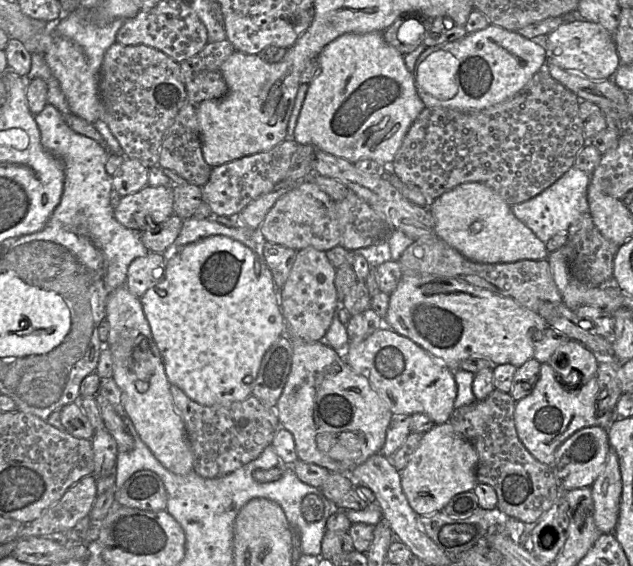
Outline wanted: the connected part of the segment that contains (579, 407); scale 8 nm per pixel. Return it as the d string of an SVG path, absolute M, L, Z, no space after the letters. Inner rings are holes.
M542 363L538 380L531 392L515 404L514 421L518 438L539 462L552 469L555 450L576 431L598 426L597 376L577 389L566 388L548 363Z

